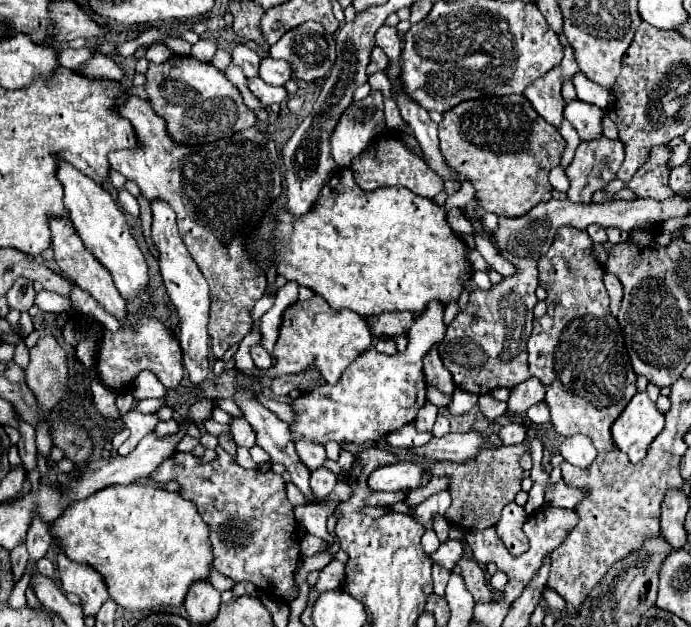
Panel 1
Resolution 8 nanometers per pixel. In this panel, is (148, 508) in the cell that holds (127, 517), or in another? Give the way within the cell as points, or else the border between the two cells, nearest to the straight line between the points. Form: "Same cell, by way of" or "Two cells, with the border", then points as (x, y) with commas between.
Same cell, by way of (129, 519)

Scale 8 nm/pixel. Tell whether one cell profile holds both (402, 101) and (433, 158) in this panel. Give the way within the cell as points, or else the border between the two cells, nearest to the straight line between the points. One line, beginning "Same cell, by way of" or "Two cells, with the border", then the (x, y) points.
Same cell, by way of (413, 109), (417, 125)

